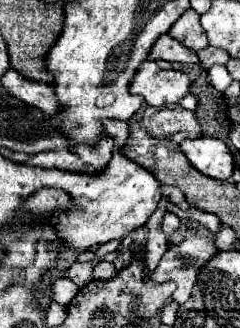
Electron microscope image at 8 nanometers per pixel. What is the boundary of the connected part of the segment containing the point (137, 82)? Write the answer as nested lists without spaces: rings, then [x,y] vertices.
[[[145,61],[129,89],[133,95],[143,95],[147,105],[163,107],[181,103],[181,99],[191,91],[191,79],[183,71],[165,71],[159,69],[155,61]]]

